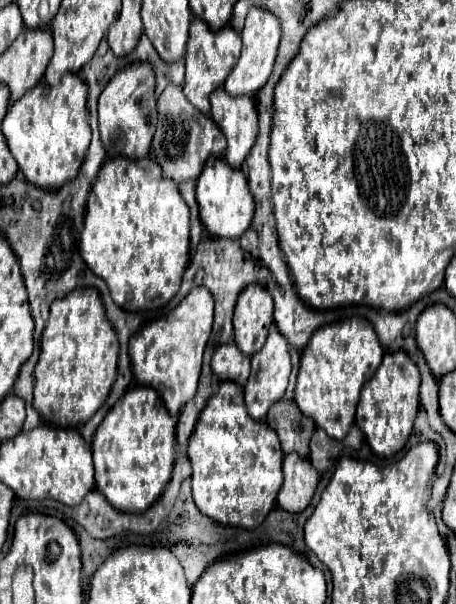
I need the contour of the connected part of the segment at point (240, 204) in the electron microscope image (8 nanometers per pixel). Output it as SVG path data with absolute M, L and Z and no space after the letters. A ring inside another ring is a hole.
M210 157L206 161L196 181L196 201L200 207L202 225L214 237L226 237L226 239L240 237L248 229L254 215L254 199L250 197L250 189L244 173L240 169L226 165L226 161L220 157Z

